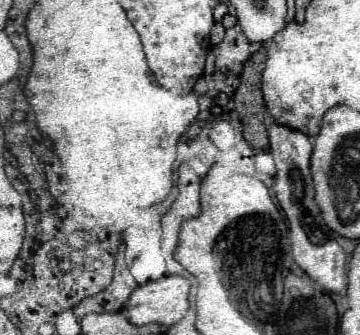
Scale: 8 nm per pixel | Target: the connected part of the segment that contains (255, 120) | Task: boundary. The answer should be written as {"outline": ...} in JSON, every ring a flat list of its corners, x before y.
{"outline":[[260,44,260,48,244,62,240,72,240,86,234,90,232,106,240,116,242,134,246,142,254,148,266,148,268,146,268,134,266,134,266,106,260,92,260,74,266,64,266,46]]}

